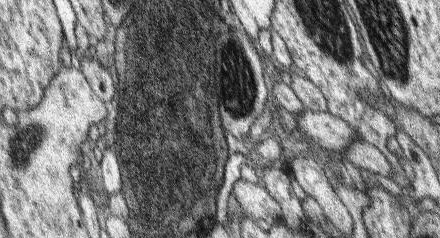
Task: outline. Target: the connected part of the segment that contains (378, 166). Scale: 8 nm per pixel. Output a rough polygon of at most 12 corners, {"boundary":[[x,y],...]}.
{"boundary":[[355,139],[345,157],[359,170],[379,176],[392,173],[374,146]]}

